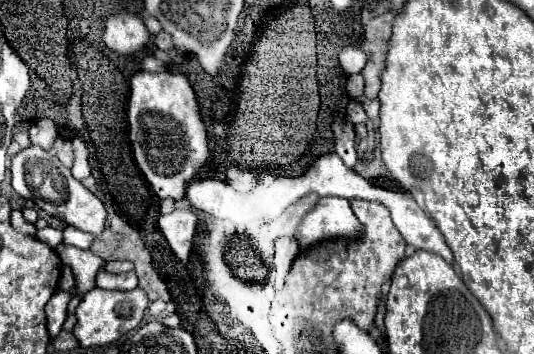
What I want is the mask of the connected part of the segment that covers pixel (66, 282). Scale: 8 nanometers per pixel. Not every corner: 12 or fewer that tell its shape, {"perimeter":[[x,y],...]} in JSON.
{"perimeter":[[68,265],[62,267],[60,287],[62,291],[72,293],[76,287],[72,269]]}

